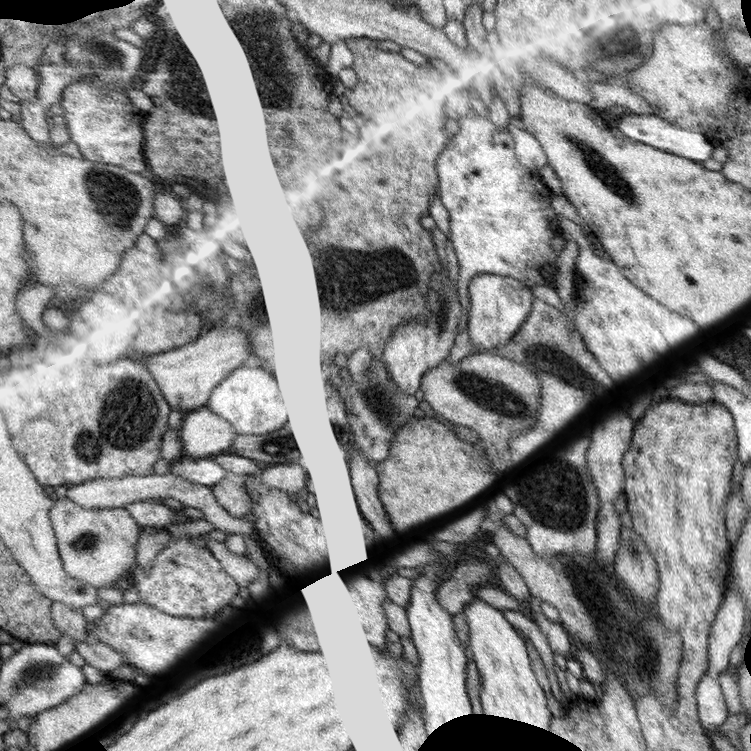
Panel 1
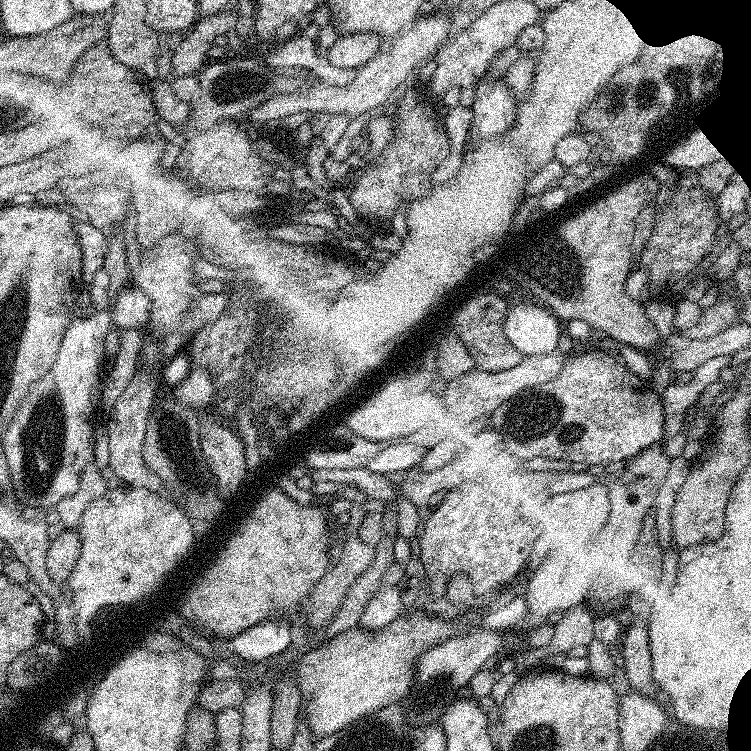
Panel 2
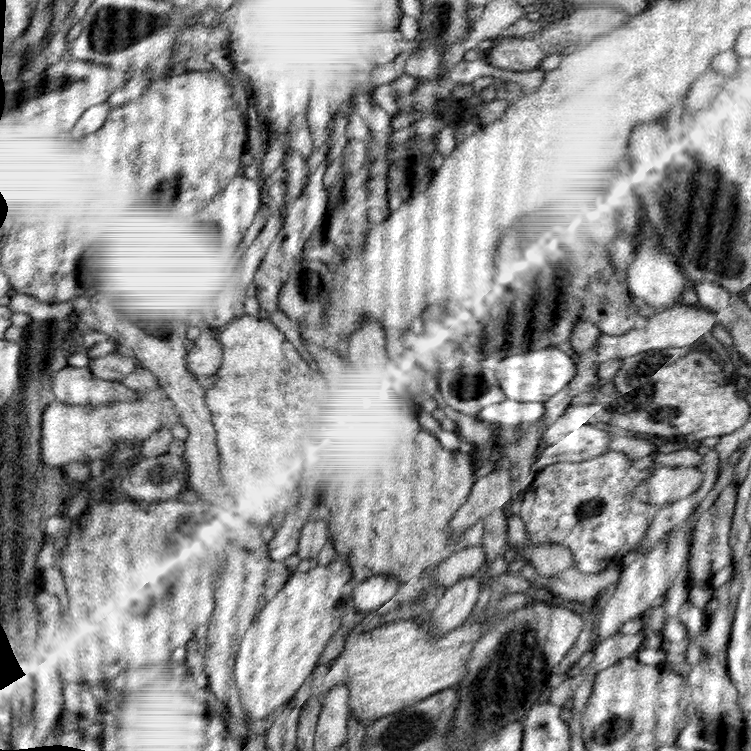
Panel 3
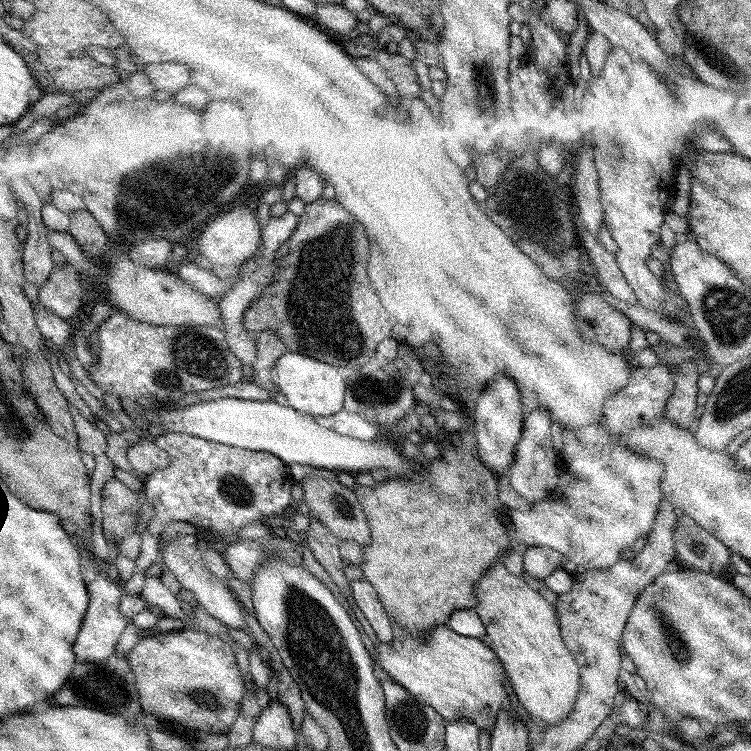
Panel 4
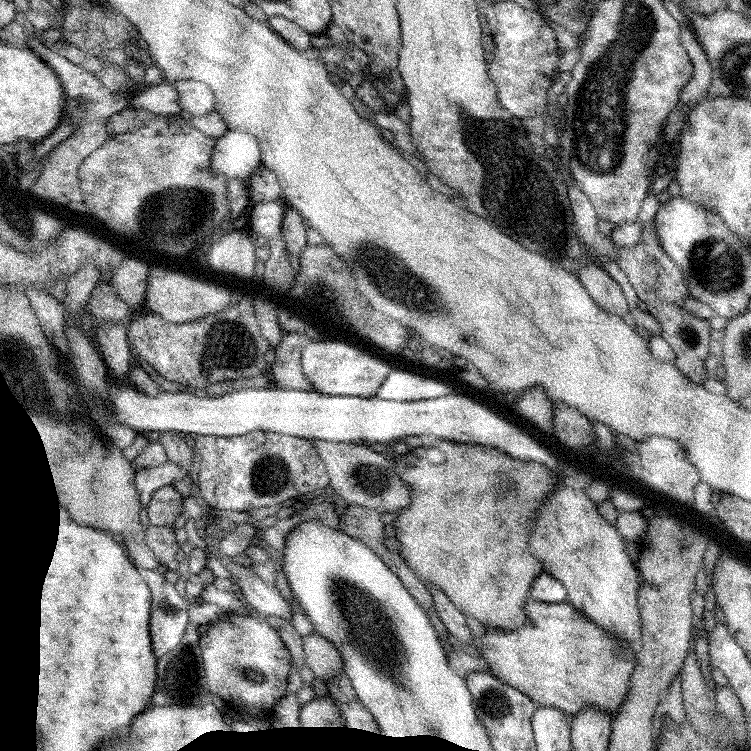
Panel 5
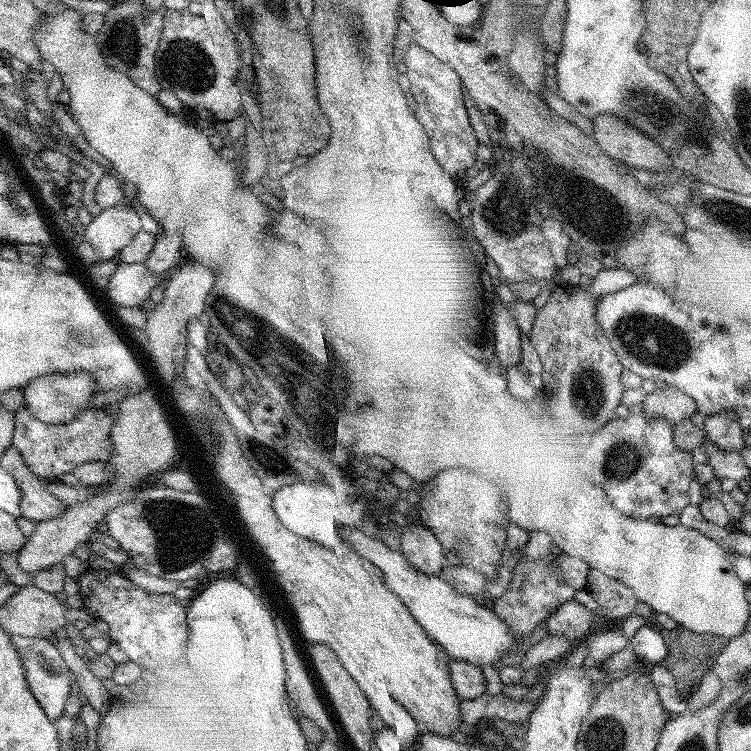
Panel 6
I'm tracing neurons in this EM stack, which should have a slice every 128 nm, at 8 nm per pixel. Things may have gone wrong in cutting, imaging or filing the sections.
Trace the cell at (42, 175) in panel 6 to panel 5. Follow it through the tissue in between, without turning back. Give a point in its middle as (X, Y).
(88, 106)

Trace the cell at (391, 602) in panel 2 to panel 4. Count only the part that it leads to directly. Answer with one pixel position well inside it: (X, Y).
(365, 598)

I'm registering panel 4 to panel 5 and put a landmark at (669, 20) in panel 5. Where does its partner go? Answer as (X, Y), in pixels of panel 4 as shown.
(655, 84)

